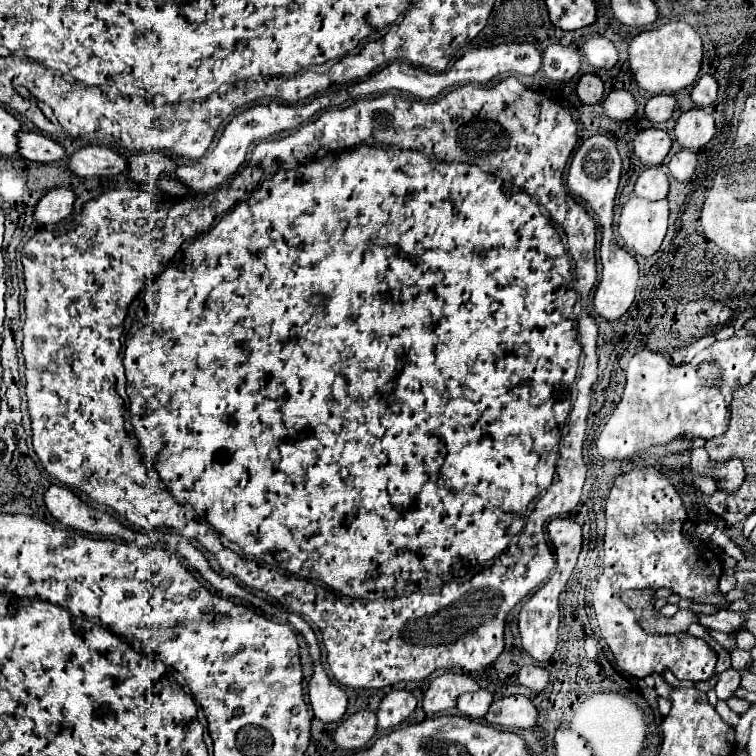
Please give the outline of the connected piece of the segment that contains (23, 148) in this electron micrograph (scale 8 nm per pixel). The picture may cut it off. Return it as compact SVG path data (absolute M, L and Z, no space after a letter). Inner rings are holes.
M20 133L20 155L36 163L60 161L66 155L66 149L40 133Z

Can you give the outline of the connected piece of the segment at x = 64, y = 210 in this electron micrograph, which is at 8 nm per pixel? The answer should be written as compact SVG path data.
M52 189L36 205L34 219L42 225L58 223L74 211L74 201L76 201L76 195L70 189Z

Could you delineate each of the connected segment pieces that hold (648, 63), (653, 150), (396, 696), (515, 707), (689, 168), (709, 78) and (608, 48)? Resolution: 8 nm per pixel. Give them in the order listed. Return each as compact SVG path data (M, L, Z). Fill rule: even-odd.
M684 21L666 23L660 29L642 31L628 45L630 71L634 81L648 93L676 93L696 81L702 65L702 39L694 27Z
M662 127L644 129L634 139L634 153L644 165L662 165L670 147L672 139L668 131L664 131Z
M410 691L388 693L378 709L378 729L392 729L416 709L416 697Z
M516 695L516 697L504 697L498 699L490 705L490 711L486 715L486 721L498 727L506 727L506 729L528 729L532 725L536 725L538 719L538 711L532 705L532 701L524 695Z
M682 149L678 151L670 163L668 163L668 169L672 173L674 179L678 181L690 181L694 171L696 171L696 161L698 161L698 155L694 151L688 151L688 149Z
M702 75L696 83L694 83L694 89L690 93L692 101L698 105L698 107L708 107L716 101L716 95L718 95L718 81L714 79L714 75Z
M592 37L584 43L582 51L590 65L594 65L596 69L612 69L618 63L618 51L606 37Z

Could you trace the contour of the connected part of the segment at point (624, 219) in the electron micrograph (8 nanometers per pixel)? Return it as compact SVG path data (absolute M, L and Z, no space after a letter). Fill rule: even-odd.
M634 197L622 207L618 231L624 243L642 257L654 255L668 229L668 201L648 201Z

